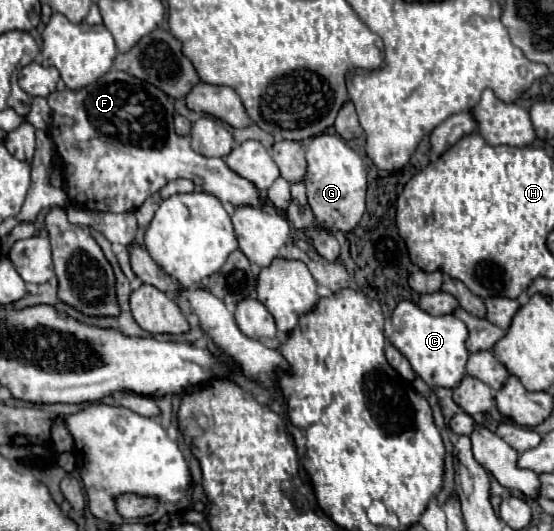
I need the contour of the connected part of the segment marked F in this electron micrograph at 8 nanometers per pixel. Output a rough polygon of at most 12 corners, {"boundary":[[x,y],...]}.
{"boundary":[[112,68],[50,94],[82,210],[134,212],[176,178],[262,208],[176,136],[172,100]]}

